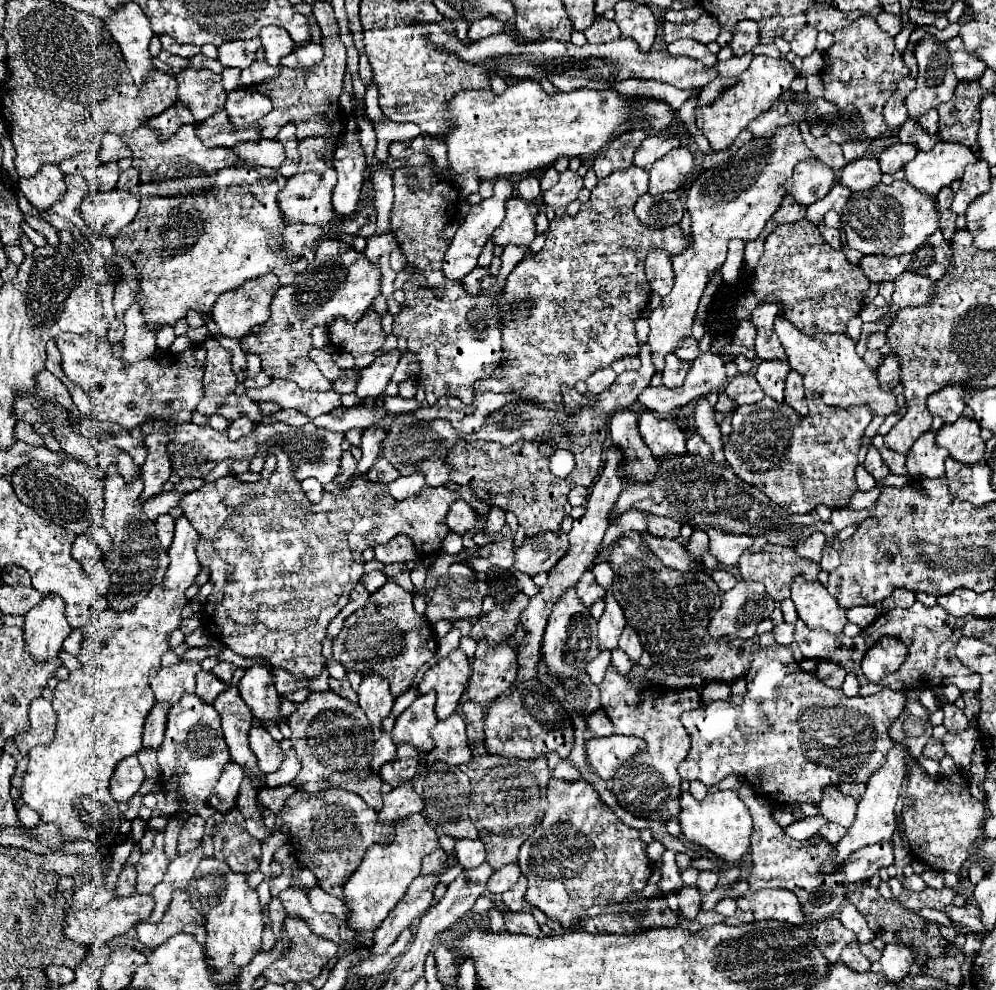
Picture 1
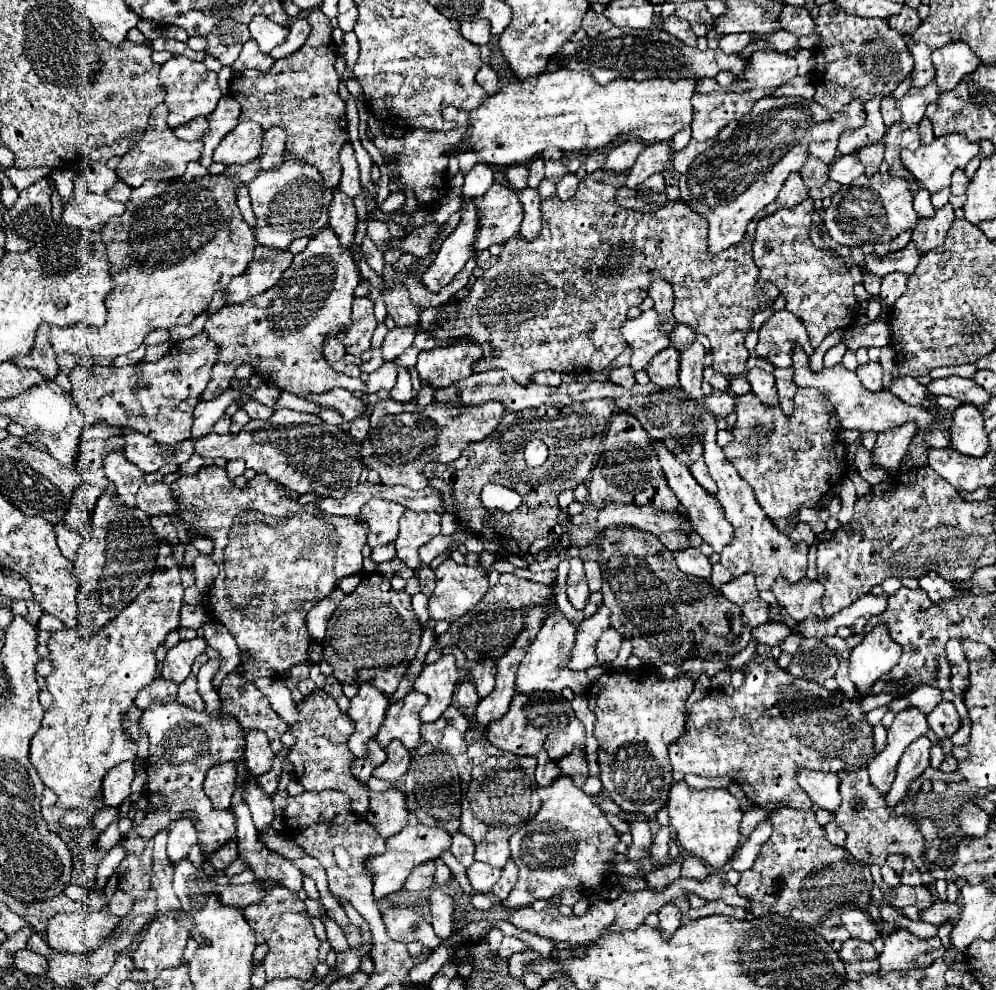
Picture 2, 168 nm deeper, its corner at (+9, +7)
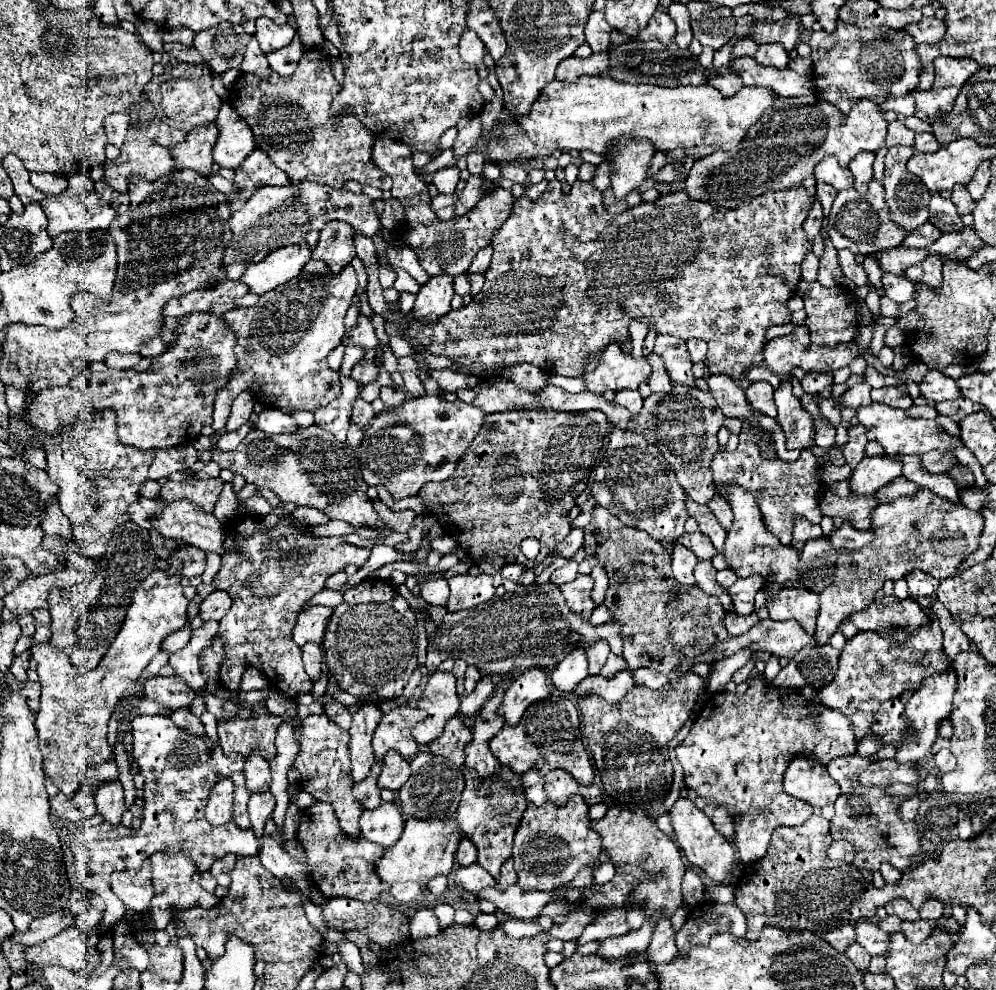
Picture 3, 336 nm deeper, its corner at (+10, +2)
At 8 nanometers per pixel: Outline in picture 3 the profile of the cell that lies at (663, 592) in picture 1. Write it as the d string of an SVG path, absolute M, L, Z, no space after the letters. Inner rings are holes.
M596 505L592 521L584 529L584 549L588 559L602 563L610 577L604 605L614 613L614 621L622 629L624 659L630 669L648 667L668 675L682 657L698 657L708 653L716 643L728 639L724 629L724 609L718 597L698 587L678 585L672 577L672 557L648 533L624 527L608 509Z

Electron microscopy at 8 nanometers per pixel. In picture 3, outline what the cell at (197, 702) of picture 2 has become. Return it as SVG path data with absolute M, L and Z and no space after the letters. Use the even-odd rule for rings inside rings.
M186 707L176 709L170 717L172 717L172 721L174 721L176 727L188 729L188 733L192 733L196 737L204 737L204 725L202 725L202 721L196 715L192 715Z

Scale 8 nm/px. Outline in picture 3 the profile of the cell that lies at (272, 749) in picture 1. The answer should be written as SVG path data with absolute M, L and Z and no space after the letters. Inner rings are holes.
M258 751L246 759L244 773L246 773L246 787L250 789L250 793L270 791L270 765L266 759L260 757Z

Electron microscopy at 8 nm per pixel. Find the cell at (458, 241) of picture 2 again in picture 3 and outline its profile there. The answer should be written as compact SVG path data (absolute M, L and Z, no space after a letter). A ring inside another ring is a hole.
M438 275L422 285L414 303L414 319L424 325L434 325L442 315L450 311L450 299L454 297L452 277Z

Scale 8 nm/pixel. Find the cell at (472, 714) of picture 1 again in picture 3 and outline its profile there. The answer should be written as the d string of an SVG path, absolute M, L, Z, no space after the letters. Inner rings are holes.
M468 665L466 669L466 677L464 677L464 683L466 683L466 693L470 693L474 689L474 685L480 681L480 675L484 675L480 669L476 669L476 665Z

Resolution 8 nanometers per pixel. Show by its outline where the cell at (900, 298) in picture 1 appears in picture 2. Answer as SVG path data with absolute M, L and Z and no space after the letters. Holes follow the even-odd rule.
M893 272L883 276L883 284L881 284L881 298L885 300L887 306L893 306L897 302L899 296L905 294L907 288L907 274L903 272Z

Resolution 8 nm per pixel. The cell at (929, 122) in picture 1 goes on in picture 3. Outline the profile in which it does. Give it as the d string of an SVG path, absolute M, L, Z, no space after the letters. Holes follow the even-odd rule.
M918 133L916 135L916 151L918 153L936 153L940 149L936 137L932 133Z

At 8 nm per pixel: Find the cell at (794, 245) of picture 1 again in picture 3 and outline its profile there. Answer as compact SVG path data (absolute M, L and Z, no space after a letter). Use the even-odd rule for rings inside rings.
M800 281L798 295L804 299L804 309L808 313L806 325L810 329L810 339L816 345L836 347L840 343L852 343L858 333L858 319L856 319L856 299L844 291L842 287L826 289L820 283L806 283Z

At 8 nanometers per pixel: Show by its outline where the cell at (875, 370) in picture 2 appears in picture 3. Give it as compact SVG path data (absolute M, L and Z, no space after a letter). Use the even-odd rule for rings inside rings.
M860 383L860 385L854 385L852 389L848 389L842 397L836 399L838 407L850 407L850 409L858 409L862 405L870 405L872 399L870 399L870 391L872 387L868 383Z

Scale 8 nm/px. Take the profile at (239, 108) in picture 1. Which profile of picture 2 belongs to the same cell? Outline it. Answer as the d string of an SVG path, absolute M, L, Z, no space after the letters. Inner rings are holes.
M223 96L217 108L207 116L211 130L201 138L205 144L203 156L199 160L201 166L209 166L213 162L213 150L225 138L225 134L239 124L239 114L241 114L241 106L237 104L237 100L233 100L233 96Z

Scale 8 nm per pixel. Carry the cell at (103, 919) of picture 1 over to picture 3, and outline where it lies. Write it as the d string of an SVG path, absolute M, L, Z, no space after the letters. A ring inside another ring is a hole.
M72 925L58 933L56 937L42 941L40 945L26 947L24 959L38 967L60 965L70 971L86 971L88 953L90 945L86 945L86 937L80 933L76 925Z

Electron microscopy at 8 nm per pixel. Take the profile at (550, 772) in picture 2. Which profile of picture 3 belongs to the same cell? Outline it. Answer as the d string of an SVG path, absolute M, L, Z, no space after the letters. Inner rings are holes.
M528 771L522 775L522 789L526 795L526 801L532 805L544 805L546 793L544 793L544 775L540 771Z

